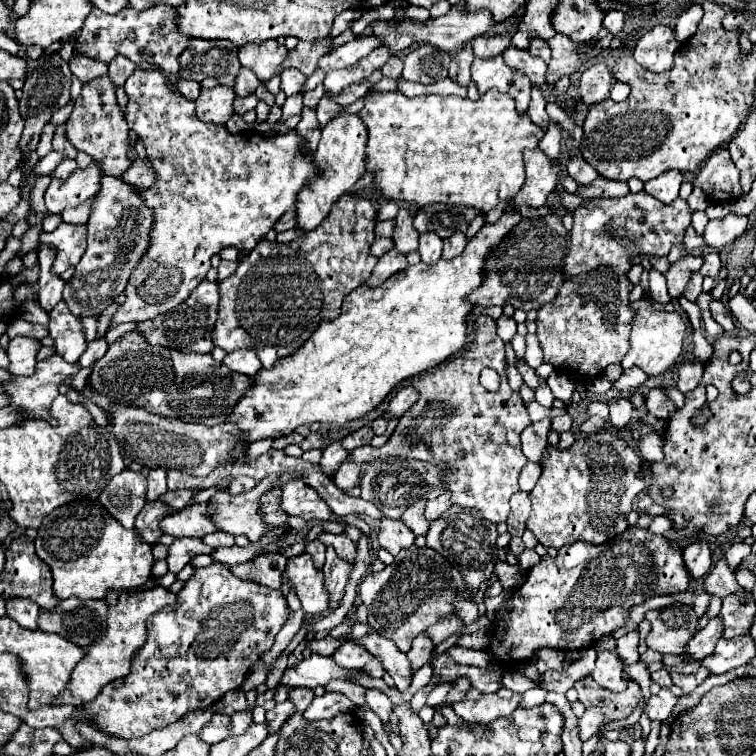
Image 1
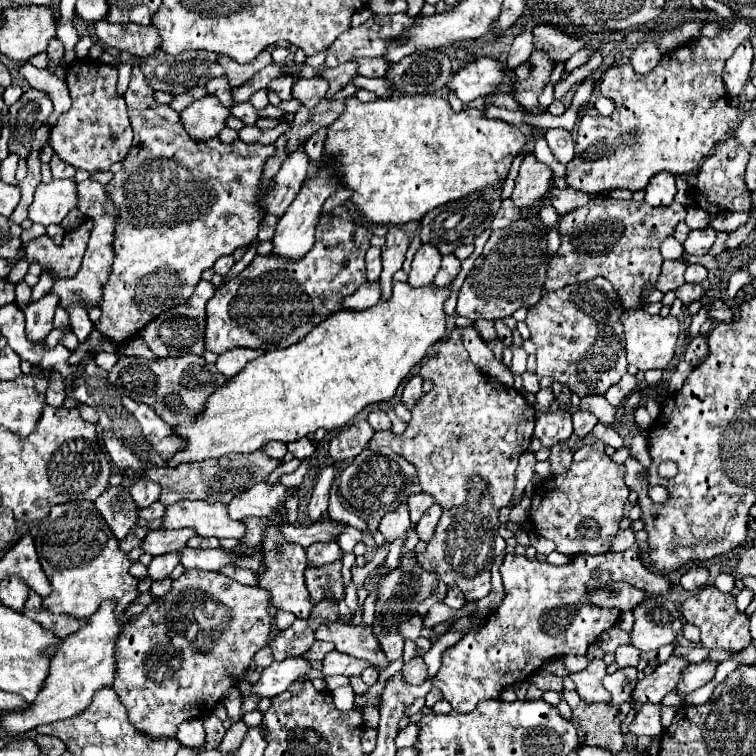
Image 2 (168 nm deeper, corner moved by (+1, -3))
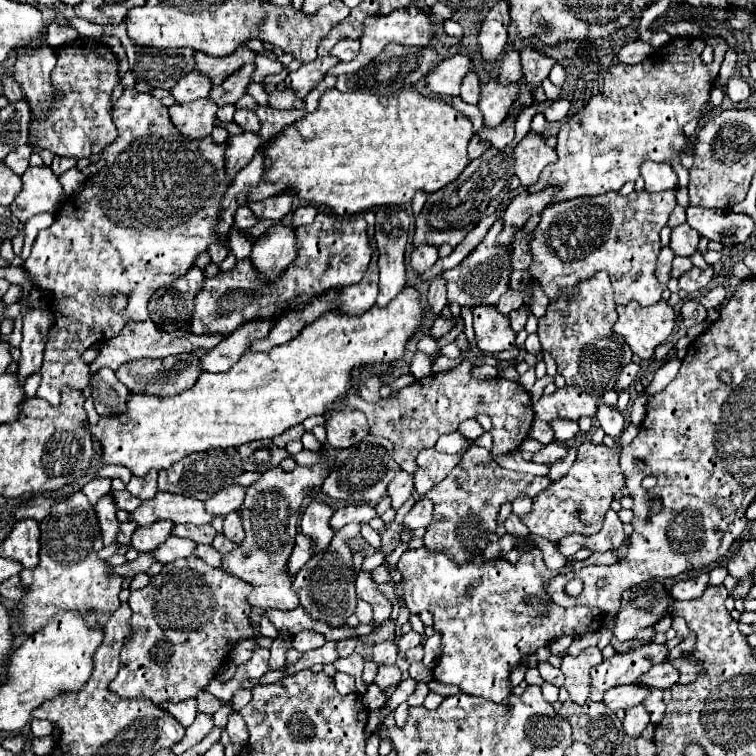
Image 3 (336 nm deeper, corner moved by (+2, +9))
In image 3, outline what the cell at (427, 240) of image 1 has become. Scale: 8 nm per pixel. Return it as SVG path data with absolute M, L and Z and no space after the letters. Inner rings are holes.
M421 244L411 252L411 266L417 274L423 274L437 262L437 258L439 258L437 248L431 248L429 244Z

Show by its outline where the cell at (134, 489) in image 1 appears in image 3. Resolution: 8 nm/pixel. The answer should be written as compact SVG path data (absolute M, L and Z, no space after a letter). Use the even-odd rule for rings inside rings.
M105 494L97 506L97 518L99 518L99 526L103 532L103 542L105 546L113 544L119 532L119 520L117 520L117 508L115 508L115 500L111 500L111 494Z

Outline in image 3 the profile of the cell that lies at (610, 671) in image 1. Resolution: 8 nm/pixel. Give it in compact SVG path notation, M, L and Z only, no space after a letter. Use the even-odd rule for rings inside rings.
M597 646L587 648L579 656L563 656L561 670L565 674L565 688L575 704L583 704L591 694L591 668L603 662L603 654Z

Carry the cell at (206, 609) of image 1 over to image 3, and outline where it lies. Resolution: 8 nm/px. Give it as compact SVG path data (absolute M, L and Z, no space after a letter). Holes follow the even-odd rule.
M197 556L165 564L163 570L151 578L149 586L131 592L131 636L121 648L121 668L109 688L127 700L147 698L163 710L167 704L195 698L197 692L205 690L205 686L219 676L219 670L225 666L235 644L255 638L251 604L247 604L251 590L251 584L245 584L245 580L223 572L223 568L211 568Z

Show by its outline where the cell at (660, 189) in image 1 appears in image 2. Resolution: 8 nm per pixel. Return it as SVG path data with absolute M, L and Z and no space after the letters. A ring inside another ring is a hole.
M658 172L646 186L646 202L650 206L668 206L676 196L674 176L668 172Z

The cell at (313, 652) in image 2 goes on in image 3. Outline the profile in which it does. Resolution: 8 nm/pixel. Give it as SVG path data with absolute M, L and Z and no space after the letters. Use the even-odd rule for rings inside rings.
M299 632L295 634L295 640L293 640L293 648L299 652L309 652L313 648L321 648L323 644L325 644L325 636L317 632Z

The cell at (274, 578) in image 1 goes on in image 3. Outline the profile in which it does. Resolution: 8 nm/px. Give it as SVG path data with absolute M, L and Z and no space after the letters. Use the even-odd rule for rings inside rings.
M197 544L195 556L199 556L201 560L205 560L209 566L215 566L215 568L219 568L223 562L221 552L217 552L213 546L207 546L207 544Z

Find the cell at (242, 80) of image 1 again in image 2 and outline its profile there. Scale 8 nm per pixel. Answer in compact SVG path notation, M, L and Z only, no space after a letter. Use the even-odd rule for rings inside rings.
M224 76L214 78L214 80L208 80L208 84L206 84L206 92L212 94L212 96L216 96L226 108L232 106L230 90L232 90L232 88L228 88L228 80L224 80Z

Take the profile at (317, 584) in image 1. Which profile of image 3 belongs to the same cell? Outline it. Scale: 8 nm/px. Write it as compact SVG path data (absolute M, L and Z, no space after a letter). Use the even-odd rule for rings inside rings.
M321 464L315 466L295 466L293 472L283 472L279 466L267 470L255 484L247 488L245 502L241 506L241 520L245 528L245 540L235 552L223 556L223 570L255 586L249 596L249 604L269 610L291 610L299 606L299 596L291 586L291 576L287 576L287 556L291 554L291 544L295 544L297 520L301 514L303 498L327 478L329 470Z

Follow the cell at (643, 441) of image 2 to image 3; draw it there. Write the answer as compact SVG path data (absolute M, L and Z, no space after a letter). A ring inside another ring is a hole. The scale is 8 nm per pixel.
M629 424L619 438L619 451L611 452L605 444L595 444L591 440L585 440L577 448L577 458L571 470L557 482L551 482L549 488L539 492L533 498L533 510L527 514L523 524L533 534L539 534L551 542L559 542L567 534L597 534L601 530L605 512L611 508L611 502L619 494L619 490L625 486L625 476L619 465L620 451L628 446L639 433L640 427Z

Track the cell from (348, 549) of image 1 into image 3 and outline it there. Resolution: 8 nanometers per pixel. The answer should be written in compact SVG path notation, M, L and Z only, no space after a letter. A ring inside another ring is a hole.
M299 532L297 544L295 544L295 548L289 556L289 564L287 564L291 576L295 576L309 558L311 558L311 540L307 540L307 536L303 536L303 532Z

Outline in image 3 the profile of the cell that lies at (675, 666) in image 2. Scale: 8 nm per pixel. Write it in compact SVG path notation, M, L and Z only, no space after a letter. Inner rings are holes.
M631 684L631 686L619 686L619 688L611 688L603 702L611 708L611 710L627 710L635 704L641 704L647 696L649 696L651 688L639 688L639 684Z

